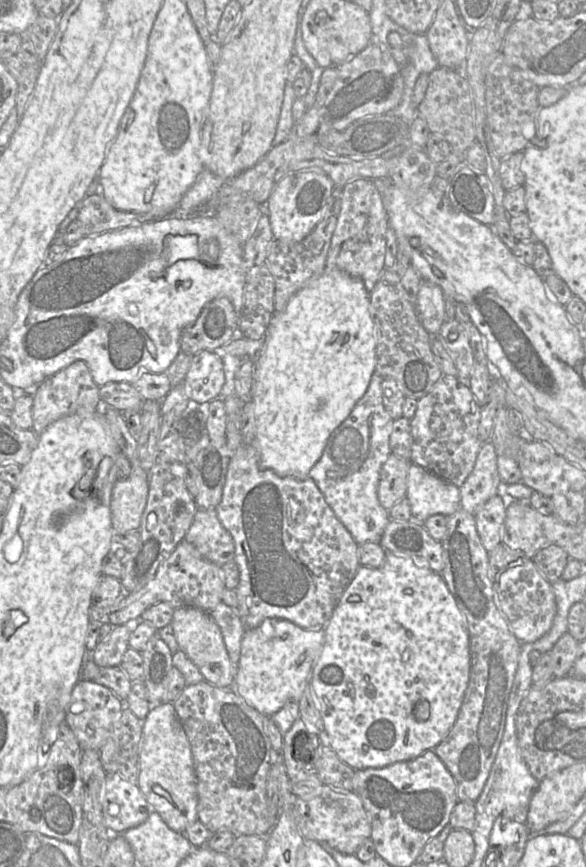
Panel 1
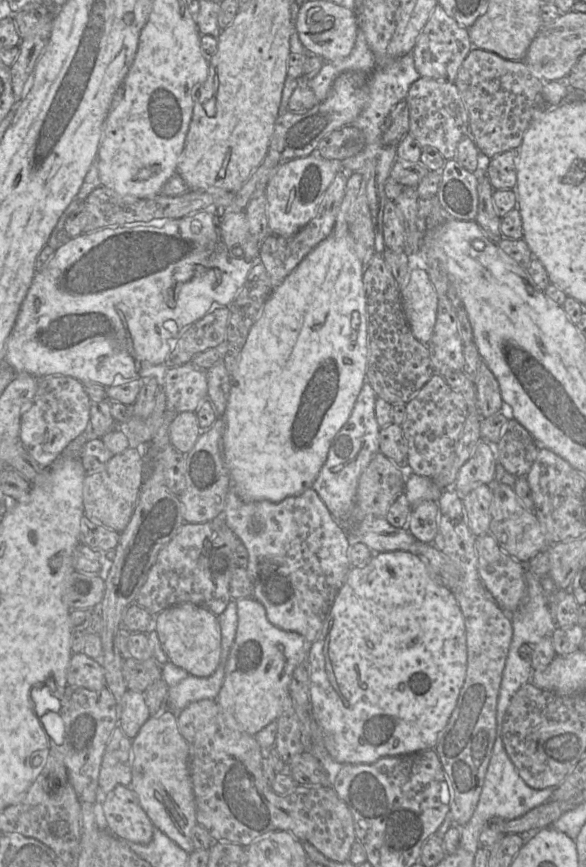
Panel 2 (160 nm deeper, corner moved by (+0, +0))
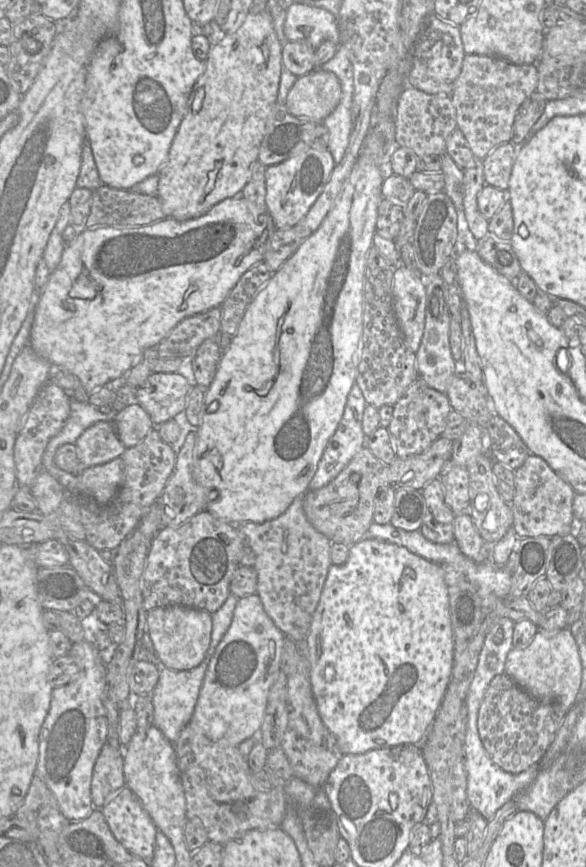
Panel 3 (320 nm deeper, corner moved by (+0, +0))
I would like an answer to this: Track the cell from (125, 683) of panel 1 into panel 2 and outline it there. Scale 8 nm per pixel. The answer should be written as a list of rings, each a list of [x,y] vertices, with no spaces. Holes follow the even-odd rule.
[[[83,652],[73,653],[67,669],[67,684],[99,691],[107,687],[104,668]]]

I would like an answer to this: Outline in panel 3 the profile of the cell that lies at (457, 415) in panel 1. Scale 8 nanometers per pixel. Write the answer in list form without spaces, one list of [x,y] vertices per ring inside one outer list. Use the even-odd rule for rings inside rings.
[[[421,378],[416,379],[393,405],[392,419],[387,427],[397,457],[406,458],[428,449],[441,437],[451,411],[447,394],[431,388]]]

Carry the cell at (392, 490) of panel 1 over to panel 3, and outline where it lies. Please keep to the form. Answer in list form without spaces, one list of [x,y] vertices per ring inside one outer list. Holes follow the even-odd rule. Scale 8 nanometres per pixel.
[[[364,446],[349,464],[326,486],[307,490],[303,509],[309,523],[334,544],[351,546],[365,538],[373,521],[375,500],[383,487],[389,487],[389,464],[376,458]]]

